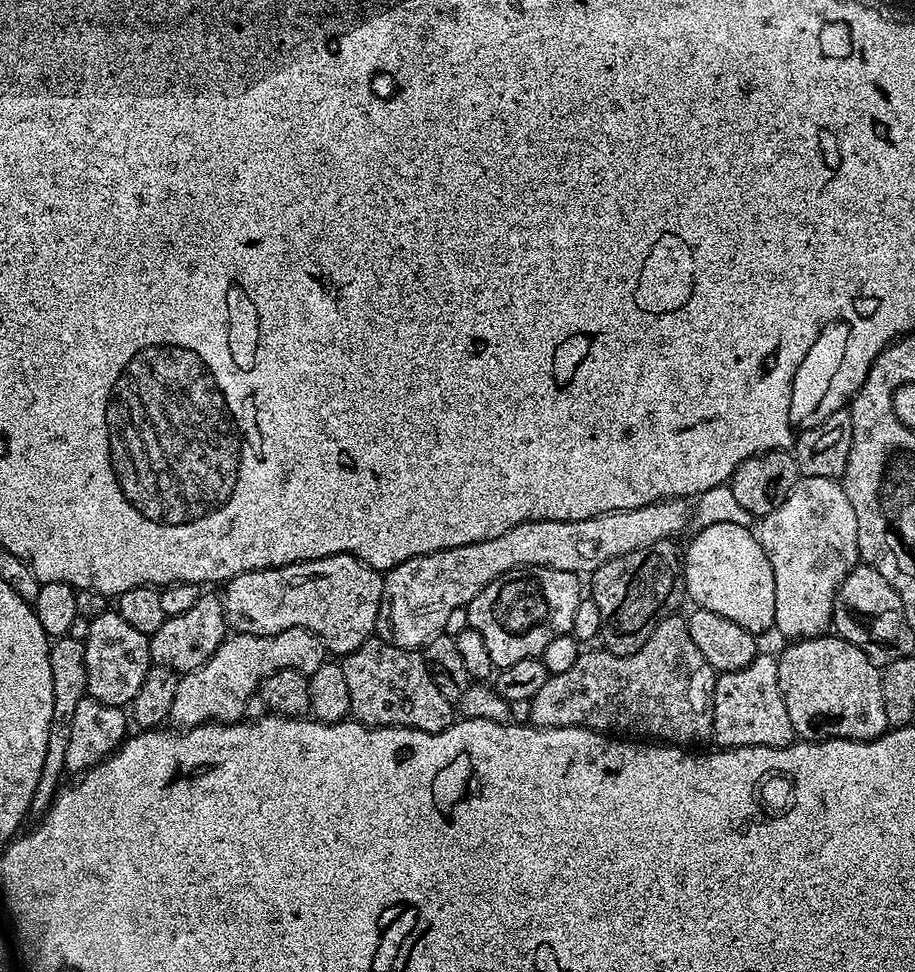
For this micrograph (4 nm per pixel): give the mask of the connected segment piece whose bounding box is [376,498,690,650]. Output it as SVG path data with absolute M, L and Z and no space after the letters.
M687 499L660 500L650 506L642 506L625 512L607 512L585 520L522 522L506 530L506 534L498 534L498 538L490 538L486 542L474 542L466 546L447 548L434 554L415 556L402 562L396 568L389 568L384 576L384 589L376 619L376 632L379 639L399 648L423 649L424 645L431 644L443 633L451 612L459 608L467 608L471 600L478 598L478 594L482 594L482 590L486 590L486 586L490 586L490 582L494 582L502 574L513 572L516 568L553 568L577 574L591 574L606 562L622 554L630 554L630 550L642 550L642 546L650 546L654 542L676 538L676 535L687 524L690 524L690 504Z

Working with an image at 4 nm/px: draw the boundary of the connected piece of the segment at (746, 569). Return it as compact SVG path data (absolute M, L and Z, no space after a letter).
M718 522L706 526L695 533L697 536L688 544L688 552L683 553L684 591L687 599L693 600L696 608L705 608L714 614L722 614L722 618L730 618L730 622L738 622L742 630L750 630L763 634L776 623L774 618L774 570L770 566L770 558L766 558L766 550L762 550L760 537L751 527L735 525L731 522Z

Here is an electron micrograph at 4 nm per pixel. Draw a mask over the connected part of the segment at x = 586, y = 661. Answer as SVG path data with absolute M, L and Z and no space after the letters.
M680 614L668 616L662 622L658 622L658 626L650 634L650 638L646 638L644 645L640 647L634 654L629 656L615 656L607 650L599 650L600 652L581 651L574 666L570 670L562 673L554 673L549 675L546 686L542 686L542 690L538 690L538 694L534 694L530 701L532 707L531 723L537 728L589 728L592 732L603 732L605 734L632 734L628 732L637 732L637 737L651 738L656 742L663 742L669 746L700 746L703 740L706 742L712 740L712 695L714 694L714 686L716 685L717 671L709 666L706 658L702 658L702 650L698 650L698 646L694 646L694 642L688 633L688 626L685 617Z

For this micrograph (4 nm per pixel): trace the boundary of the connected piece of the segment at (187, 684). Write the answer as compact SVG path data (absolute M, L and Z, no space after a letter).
M305 628L282 630L273 636L229 635L202 666L180 676L168 720L180 730L209 722L239 721L244 716L247 699L270 674L293 668L310 678L325 662L323 640Z

